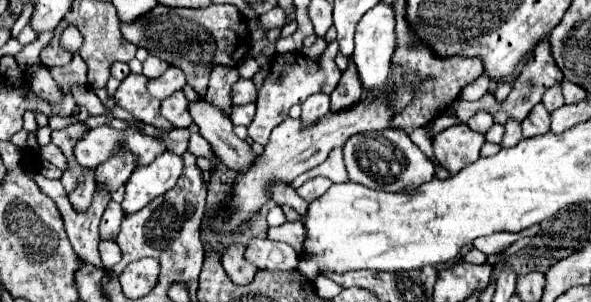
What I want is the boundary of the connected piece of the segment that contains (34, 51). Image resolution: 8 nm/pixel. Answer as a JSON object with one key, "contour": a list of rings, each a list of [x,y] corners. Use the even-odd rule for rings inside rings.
{"contour":[[[42,33],[34,43],[26,45],[26,47],[16,55],[16,63],[18,63],[20,67],[38,65],[38,63],[40,63],[40,61],[38,61],[38,55],[40,55],[40,51],[44,49],[44,45],[46,45],[50,39],[52,39],[52,33]]]}

